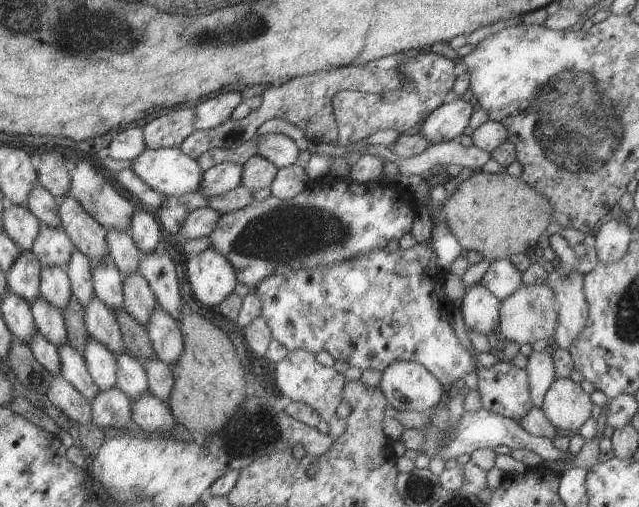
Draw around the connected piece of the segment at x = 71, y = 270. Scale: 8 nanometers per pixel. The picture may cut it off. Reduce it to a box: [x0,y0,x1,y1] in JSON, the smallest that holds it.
[65,249,94,307]

